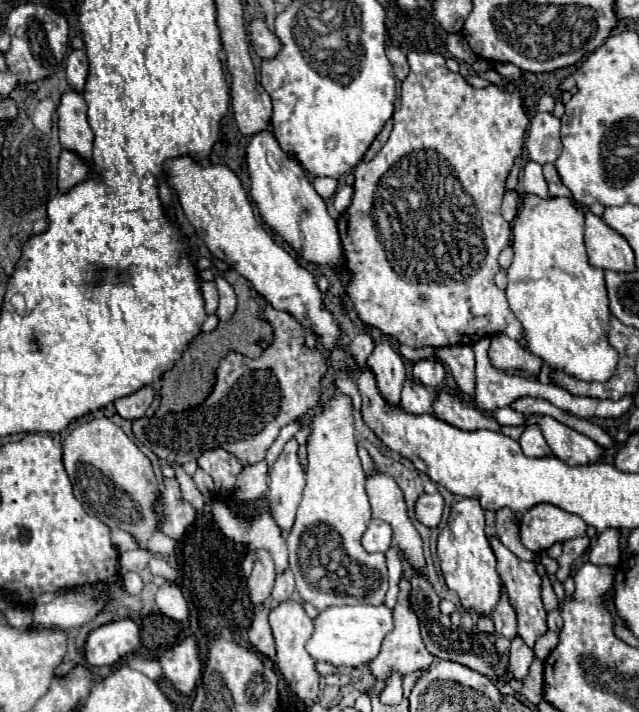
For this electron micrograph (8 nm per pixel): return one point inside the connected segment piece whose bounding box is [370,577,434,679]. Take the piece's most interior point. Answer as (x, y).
(403, 651)

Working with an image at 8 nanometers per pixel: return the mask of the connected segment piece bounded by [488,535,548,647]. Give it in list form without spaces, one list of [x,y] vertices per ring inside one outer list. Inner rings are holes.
[[[490,535],[488,537],[492,549],[494,549],[494,555],[498,557],[498,565],[496,565],[496,571],[500,573],[502,577],[502,583],[508,591],[508,599],[510,599],[510,605],[514,607],[516,611],[516,617],[518,617],[518,635],[524,639],[524,643],[528,647],[534,647],[536,639],[542,637],[548,627],[546,627],[546,611],[542,607],[542,599],[540,599],[540,585],[542,585],[542,579],[536,571],[536,563],[534,561],[522,561],[518,559],[512,551],[508,551],[500,539],[496,535]]]

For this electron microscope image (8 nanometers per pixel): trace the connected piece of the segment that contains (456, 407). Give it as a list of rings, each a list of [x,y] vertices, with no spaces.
[[[446,391],[438,393],[438,399],[434,401],[434,415],[444,423],[454,425],[462,431],[478,431],[478,429],[498,431],[500,429],[500,425],[492,417],[472,407],[464,407],[464,403],[456,395]]]

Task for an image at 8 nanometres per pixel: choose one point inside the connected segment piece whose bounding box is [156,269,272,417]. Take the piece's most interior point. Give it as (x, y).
(189, 382)

